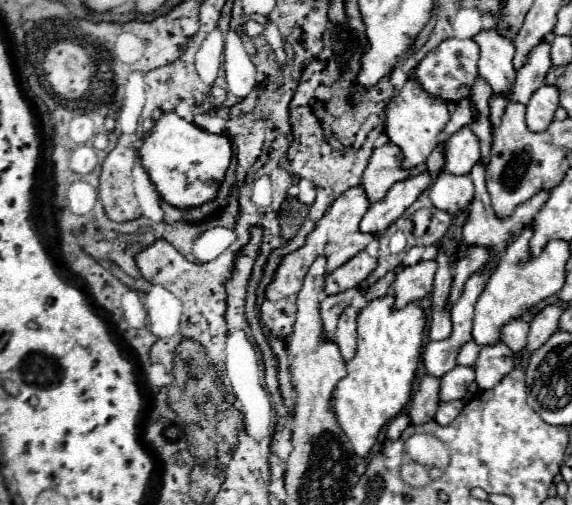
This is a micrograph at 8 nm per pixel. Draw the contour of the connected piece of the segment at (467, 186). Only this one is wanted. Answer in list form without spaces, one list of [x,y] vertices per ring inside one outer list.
[[[444,171],[434,179],[430,187],[430,199],[434,207],[450,215],[460,215],[462,211],[468,211],[472,197],[474,197],[474,183],[470,175],[456,177]]]

